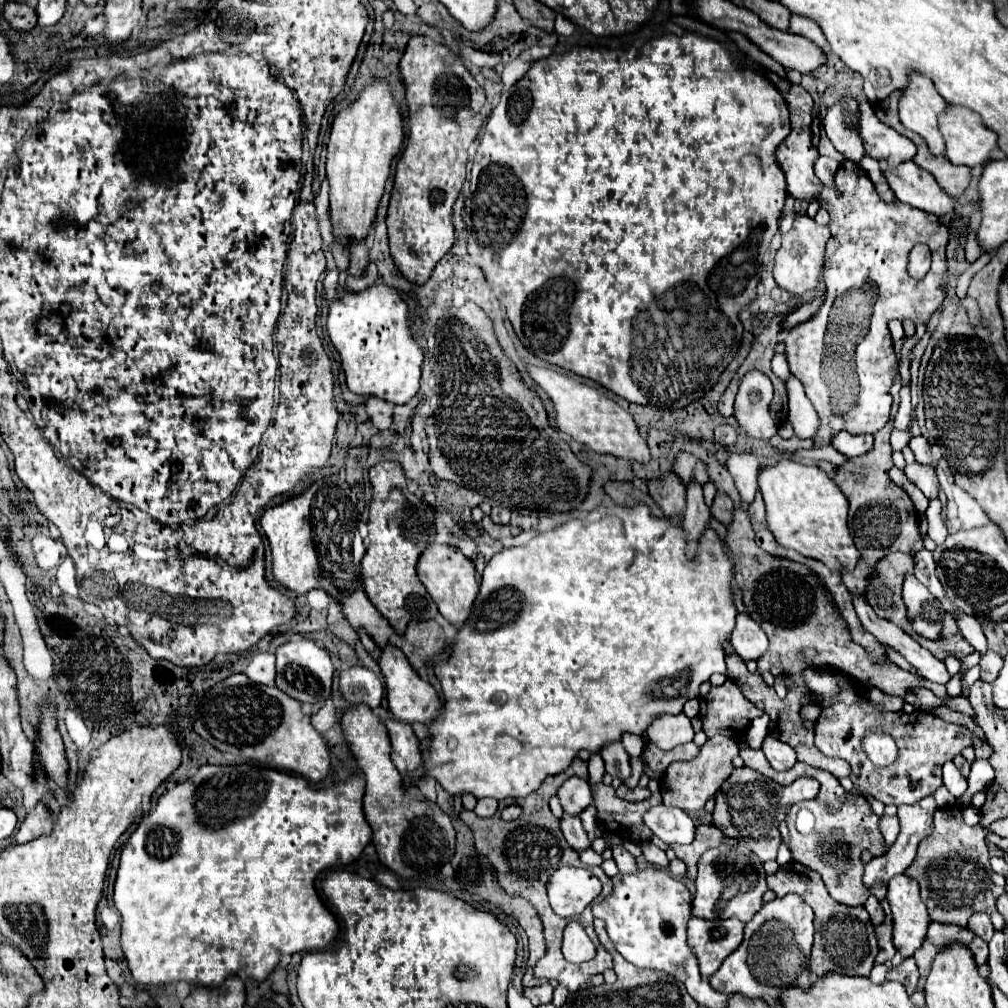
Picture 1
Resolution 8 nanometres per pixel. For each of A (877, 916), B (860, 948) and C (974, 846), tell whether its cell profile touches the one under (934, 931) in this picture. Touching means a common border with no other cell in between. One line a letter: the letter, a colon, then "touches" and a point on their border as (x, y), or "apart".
A: apart
B: apart
C: touches (946, 923)

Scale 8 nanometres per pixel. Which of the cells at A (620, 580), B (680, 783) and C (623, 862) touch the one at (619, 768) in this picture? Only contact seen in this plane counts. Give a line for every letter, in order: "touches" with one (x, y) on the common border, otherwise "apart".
A: touches (608, 744)
B: apart
C: apart

